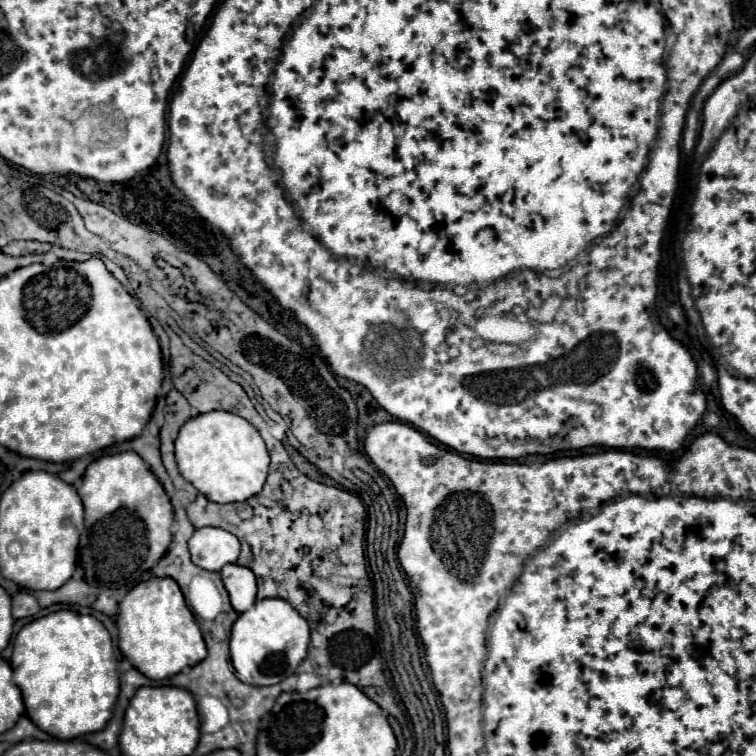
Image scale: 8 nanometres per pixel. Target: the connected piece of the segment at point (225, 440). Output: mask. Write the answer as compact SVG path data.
M209 411L189 419L175 439L175 459L183 479L215 503L235 503L257 495L269 469L269 453L257 429L229 411Z

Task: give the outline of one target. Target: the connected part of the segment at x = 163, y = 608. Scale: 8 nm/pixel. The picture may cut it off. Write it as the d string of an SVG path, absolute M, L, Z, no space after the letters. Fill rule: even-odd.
M153 577L133 587L119 603L117 629L121 653L139 673L155 681L169 679L181 669L193 667L207 657L207 647L199 625L185 605L179 585L169 577Z

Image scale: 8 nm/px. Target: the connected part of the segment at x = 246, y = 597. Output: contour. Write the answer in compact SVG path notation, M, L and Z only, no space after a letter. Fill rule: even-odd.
M233 563L221 569L221 579L229 593L233 609L237 613L245 613L255 603L255 595L257 595L257 581L253 571Z

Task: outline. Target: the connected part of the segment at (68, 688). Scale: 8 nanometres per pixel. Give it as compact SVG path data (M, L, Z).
M55 611L27 623L13 643L13 683L21 689L27 717L57 739L101 731L119 695L117 659L109 631L91 615Z

